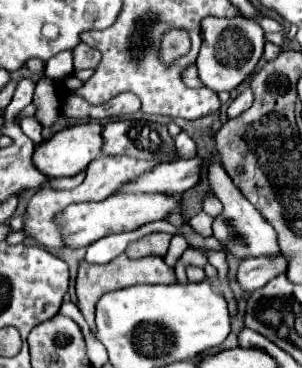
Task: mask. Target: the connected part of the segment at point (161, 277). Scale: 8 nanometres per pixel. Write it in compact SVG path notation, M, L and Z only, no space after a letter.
M126 255L116 257L110 263L104 265L88 265L86 261L80 263L78 269L78 277L76 277L76 295L78 295L78 307L84 315L84 319L90 325L90 331L96 333L96 323L94 323L94 311L96 311L96 301L108 293L108 291L116 291L116 289L124 289L136 283L174 283L176 275L174 271L164 263L162 257L142 257L142 259L128 259Z

